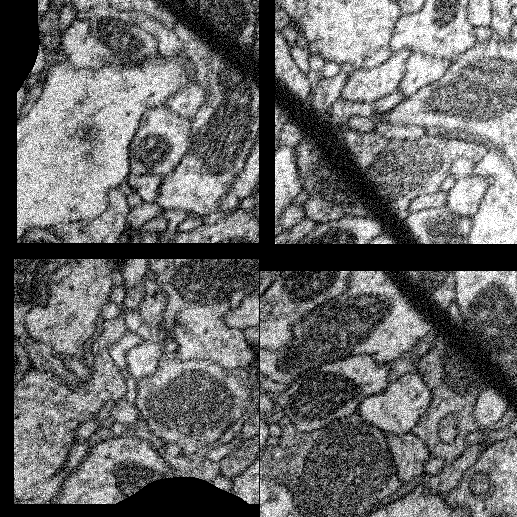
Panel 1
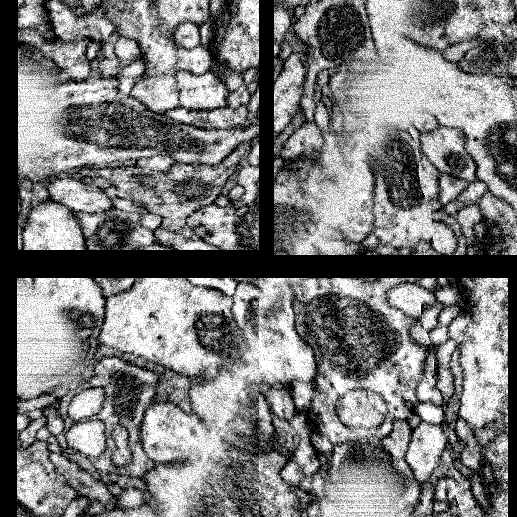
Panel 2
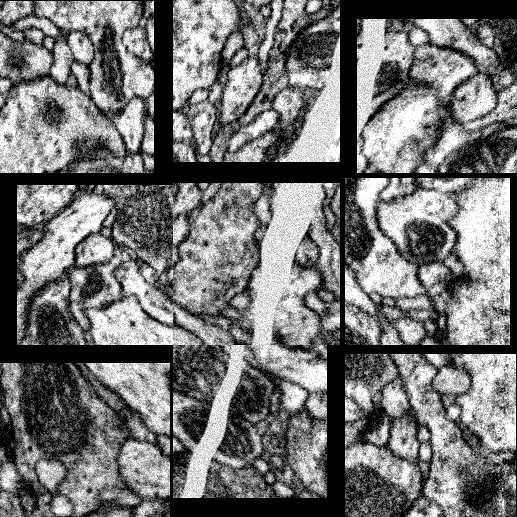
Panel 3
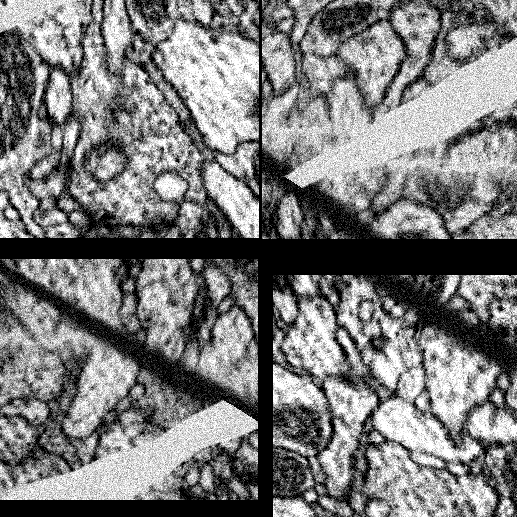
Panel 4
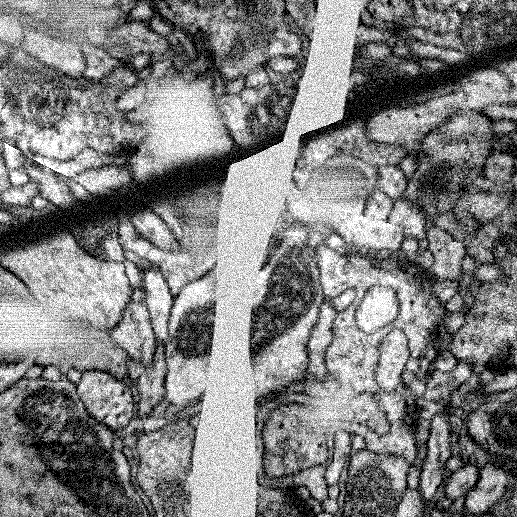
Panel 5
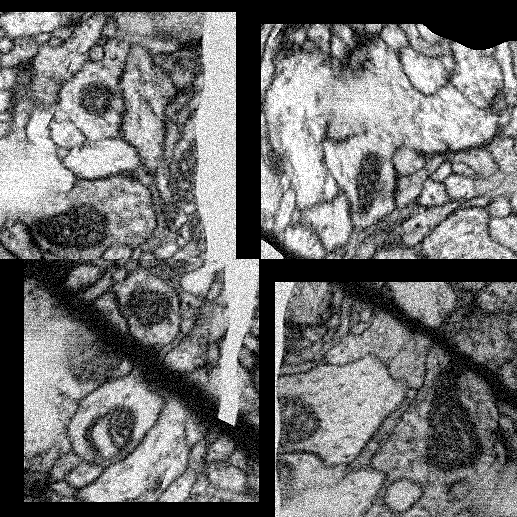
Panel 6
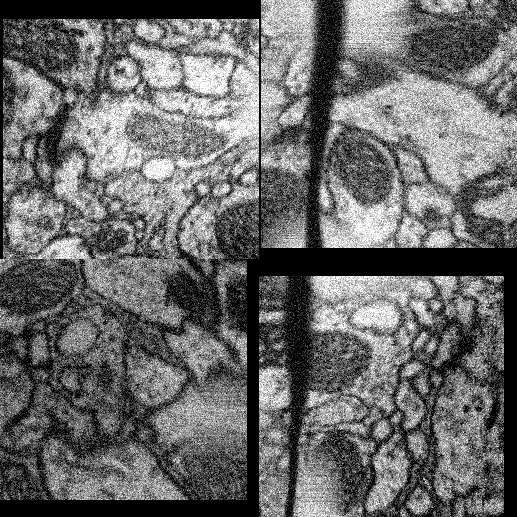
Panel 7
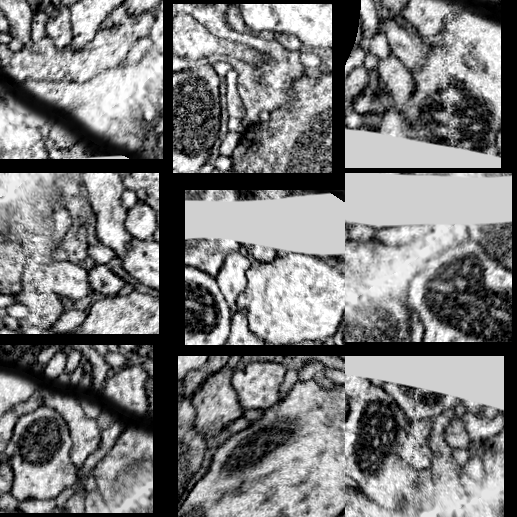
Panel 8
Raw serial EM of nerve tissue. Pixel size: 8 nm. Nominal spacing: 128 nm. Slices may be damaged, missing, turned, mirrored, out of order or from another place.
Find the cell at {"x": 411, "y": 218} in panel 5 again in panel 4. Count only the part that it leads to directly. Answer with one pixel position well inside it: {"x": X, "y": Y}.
{"x": 408, "y": 218}

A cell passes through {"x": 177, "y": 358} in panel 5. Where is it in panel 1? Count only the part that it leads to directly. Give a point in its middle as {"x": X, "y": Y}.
{"x": 310, "y": 281}

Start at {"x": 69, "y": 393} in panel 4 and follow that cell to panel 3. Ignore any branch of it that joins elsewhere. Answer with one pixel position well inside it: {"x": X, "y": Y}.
{"x": 44, "y": 403}

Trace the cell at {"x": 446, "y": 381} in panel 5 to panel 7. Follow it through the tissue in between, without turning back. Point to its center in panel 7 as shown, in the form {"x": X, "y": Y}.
{"x": 408, "y": 402}

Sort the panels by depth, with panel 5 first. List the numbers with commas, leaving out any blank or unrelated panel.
5, 8, 7, 2, 1, 3, 6, 4

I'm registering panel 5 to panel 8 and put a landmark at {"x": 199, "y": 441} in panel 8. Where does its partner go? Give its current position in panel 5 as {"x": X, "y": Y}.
{"x": 136, "y": 460}

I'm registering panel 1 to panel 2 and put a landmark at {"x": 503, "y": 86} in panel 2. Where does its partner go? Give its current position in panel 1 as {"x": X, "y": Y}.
{"x": 95, "y": 64}

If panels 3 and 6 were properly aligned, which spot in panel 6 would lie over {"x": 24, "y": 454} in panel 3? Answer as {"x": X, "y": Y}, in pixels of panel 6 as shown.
{"x": 485, "y": 472}

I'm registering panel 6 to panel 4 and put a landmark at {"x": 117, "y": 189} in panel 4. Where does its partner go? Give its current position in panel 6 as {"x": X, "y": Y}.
{"x": 456, "y": 488}

